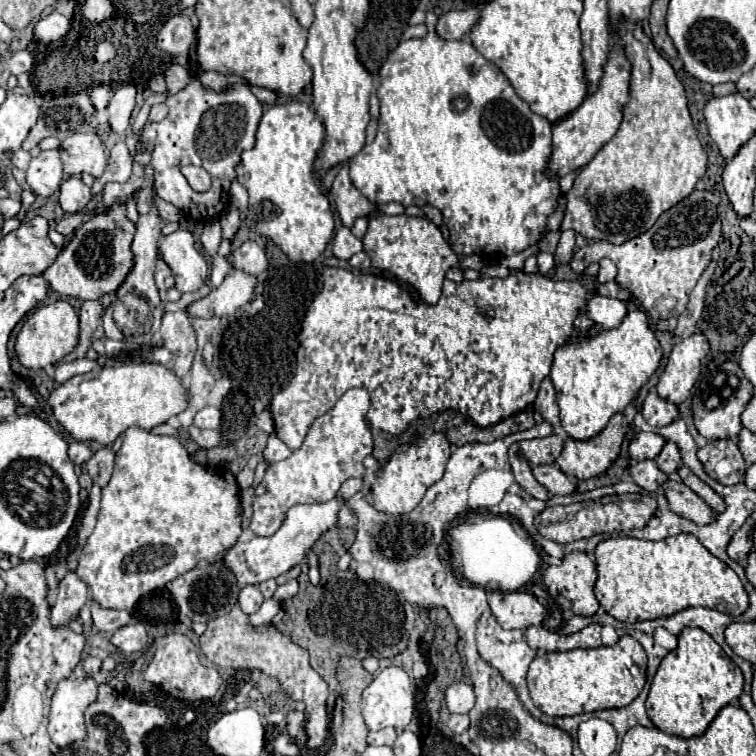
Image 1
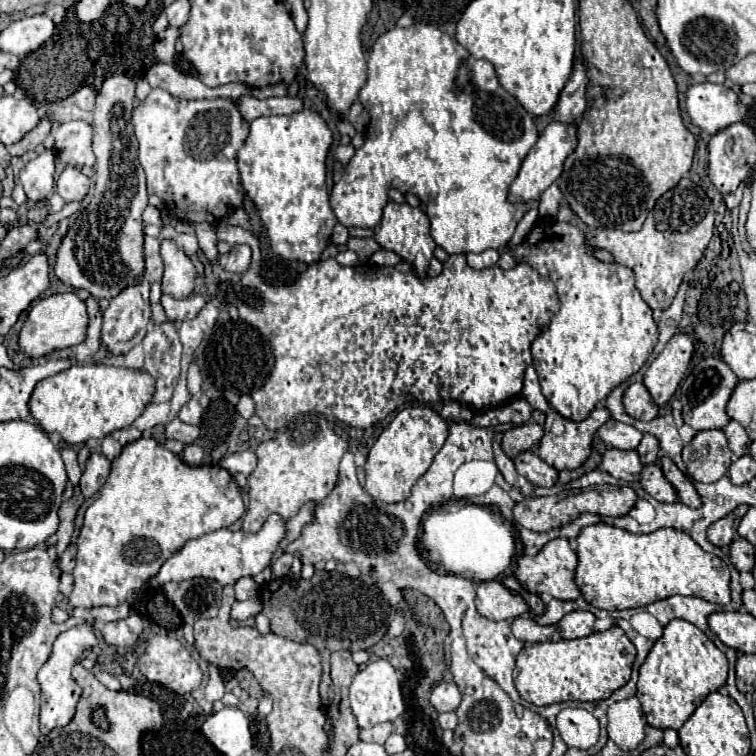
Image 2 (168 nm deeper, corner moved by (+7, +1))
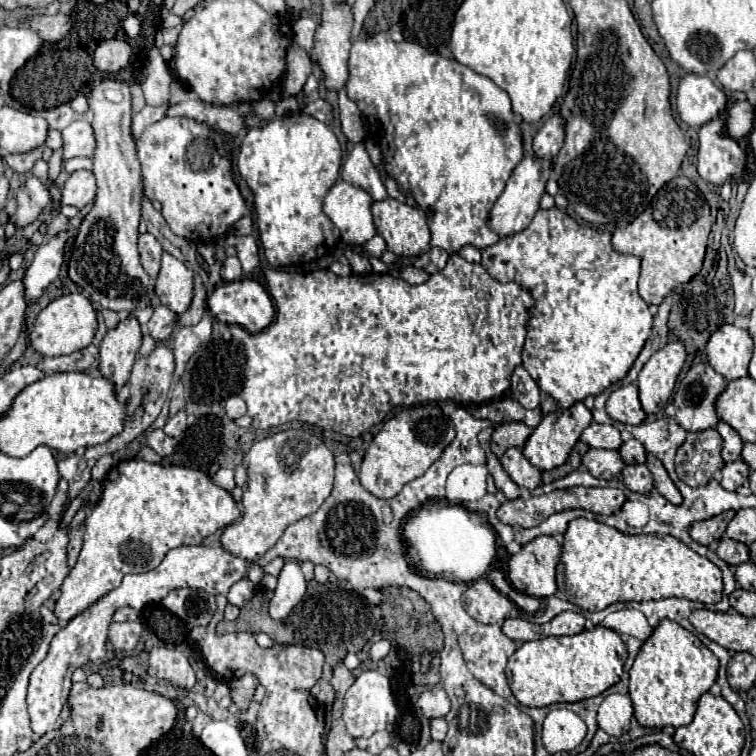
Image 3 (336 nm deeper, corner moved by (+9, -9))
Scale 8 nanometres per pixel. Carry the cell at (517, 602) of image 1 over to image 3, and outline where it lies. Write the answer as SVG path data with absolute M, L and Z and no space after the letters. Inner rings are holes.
M477 579L475 583L471 583L463 595L463 603L467 613L485 625L501 625L511 617L513 609L513 603L505 595L501 595L487 579Z

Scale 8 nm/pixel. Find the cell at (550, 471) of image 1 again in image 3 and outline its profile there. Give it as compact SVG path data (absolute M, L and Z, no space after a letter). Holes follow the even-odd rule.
M507 449L505 455L501 457L501 465L505 467L505 471L509 473L509 477L519 485L525 487L529 491L537 489L541 485L541 471L537 467L533 467L519 449Z

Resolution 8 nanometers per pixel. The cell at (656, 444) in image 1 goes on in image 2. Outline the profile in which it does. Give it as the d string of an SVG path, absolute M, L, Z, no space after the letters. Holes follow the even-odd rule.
M609 419L605 425L601 425L601 427L597 429L597 437L599 437L605 445L615 447L615 449L637 449L643 433L637 431L635 427L627 425L627 423Z

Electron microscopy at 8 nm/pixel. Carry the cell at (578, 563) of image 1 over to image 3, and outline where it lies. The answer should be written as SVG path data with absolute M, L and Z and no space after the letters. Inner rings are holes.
M539 537L509 559L509 579L519 593L547 599L557 593L555 569L561 559L561 545L553 537Z

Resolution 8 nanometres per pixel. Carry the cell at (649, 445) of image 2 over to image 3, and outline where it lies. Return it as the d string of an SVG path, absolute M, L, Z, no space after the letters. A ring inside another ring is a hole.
M637 439L625 441L621 445L621 449L619 449L619 455L623 457L623 461L627 465L643 465L647 461L647 451L645 451L645 447Z

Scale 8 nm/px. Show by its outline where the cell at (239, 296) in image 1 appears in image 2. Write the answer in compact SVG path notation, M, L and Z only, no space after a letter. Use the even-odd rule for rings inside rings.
M163 295L161 297L161 305L163 305L163 311L167 315L169 321L173 323L181 323L185 319L193 319L201 307L205 305L205 297L203 295L191 295L187 299L173 299L171 295Z

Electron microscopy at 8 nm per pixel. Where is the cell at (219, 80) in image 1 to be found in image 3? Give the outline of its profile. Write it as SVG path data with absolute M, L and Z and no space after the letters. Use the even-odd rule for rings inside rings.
M163 103L161 107L143 107L139 113L135 113L133 115L133 137L137 139L151 123L161 121L169 107L171 107L171 103Z

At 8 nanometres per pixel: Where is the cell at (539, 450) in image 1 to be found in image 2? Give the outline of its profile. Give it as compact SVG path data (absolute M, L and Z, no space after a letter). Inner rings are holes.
M525 423L525 425L517 425L511 427L509 431L503 433L503 441L501 441L501 449L509 455L515 457L521 451L533 449L539 445L539 439L543 437L543 427L537 423Z

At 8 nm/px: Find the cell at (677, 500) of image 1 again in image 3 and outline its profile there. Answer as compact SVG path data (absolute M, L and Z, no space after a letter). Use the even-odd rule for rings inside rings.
M627 465L623 469L623 483L627 485L627 489L641 493L641 495L649 495L653 491L653 475L647 469L647 465Z

